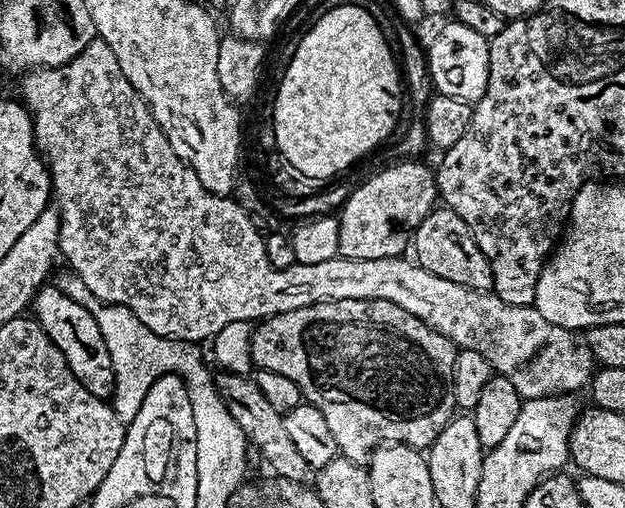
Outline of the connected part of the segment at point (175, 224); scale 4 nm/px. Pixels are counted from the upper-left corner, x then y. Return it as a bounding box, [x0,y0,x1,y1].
[19,36,595,400]

